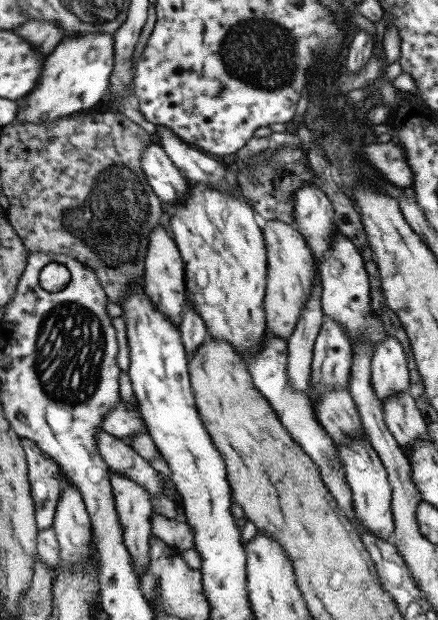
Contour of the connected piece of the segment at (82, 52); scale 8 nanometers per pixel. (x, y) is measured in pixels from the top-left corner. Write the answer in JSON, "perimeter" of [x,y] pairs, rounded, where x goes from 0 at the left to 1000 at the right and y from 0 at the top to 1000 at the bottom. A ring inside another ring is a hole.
{"perimeter":[[[205,52],[185,58],[148,60],[110,90],[78,147],[55,155],[37,192],[53,200],[128,197],[146,187],[212,174],[240,152],[251,150],[263,89],[260,55]]]}

